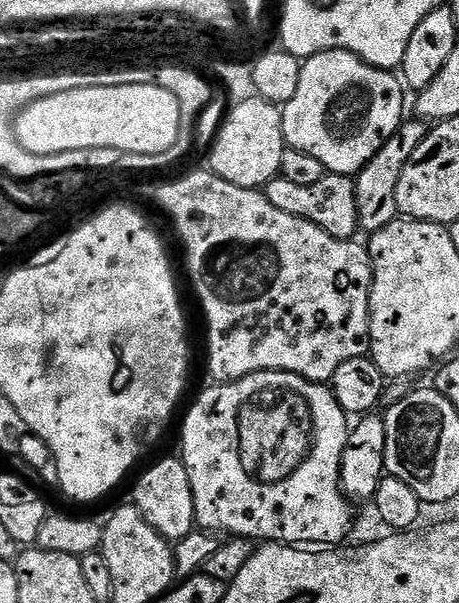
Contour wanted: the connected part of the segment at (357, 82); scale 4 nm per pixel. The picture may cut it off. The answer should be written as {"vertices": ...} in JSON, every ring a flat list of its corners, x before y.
{"vertices":[[328,50,307,56,301,61,301,66,296,94,292,94,292,98,282,108,282,129,287,145,304,150,304,154,312,154,312,158,324,162,327,173,353,177,402,125,403,81,393,71,372,66,356,54,344,50]]}

